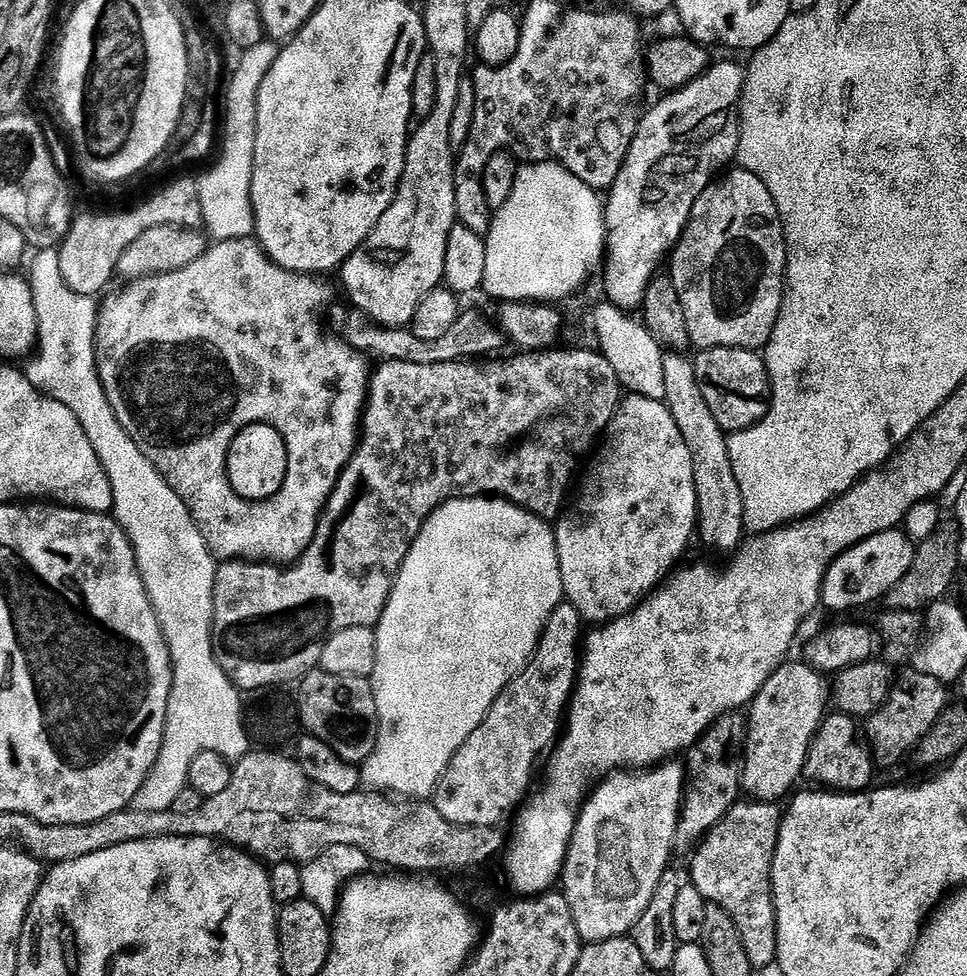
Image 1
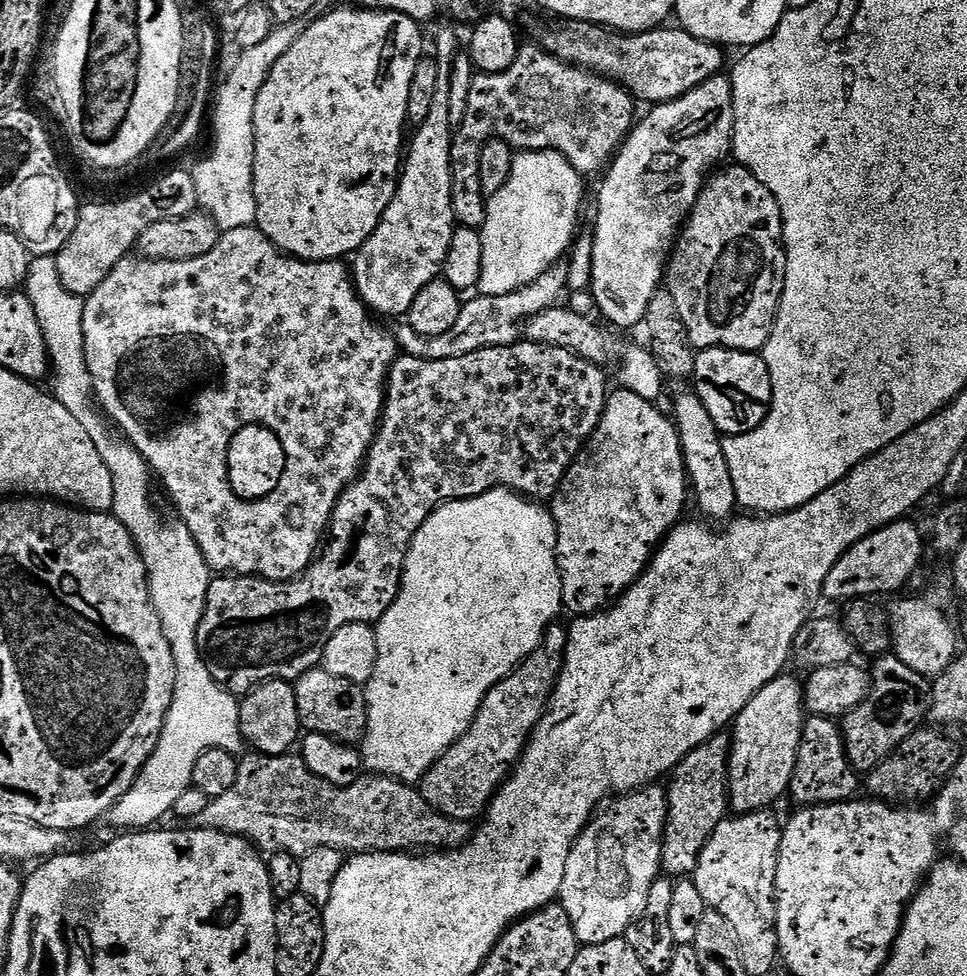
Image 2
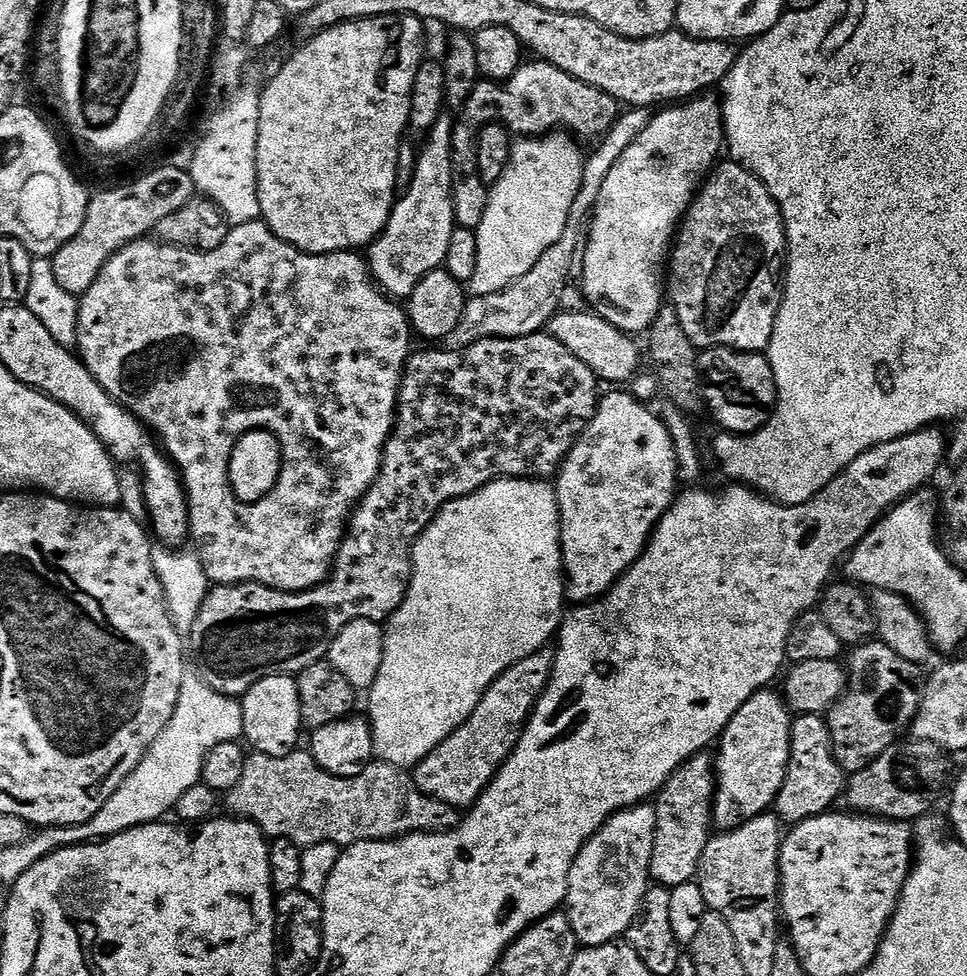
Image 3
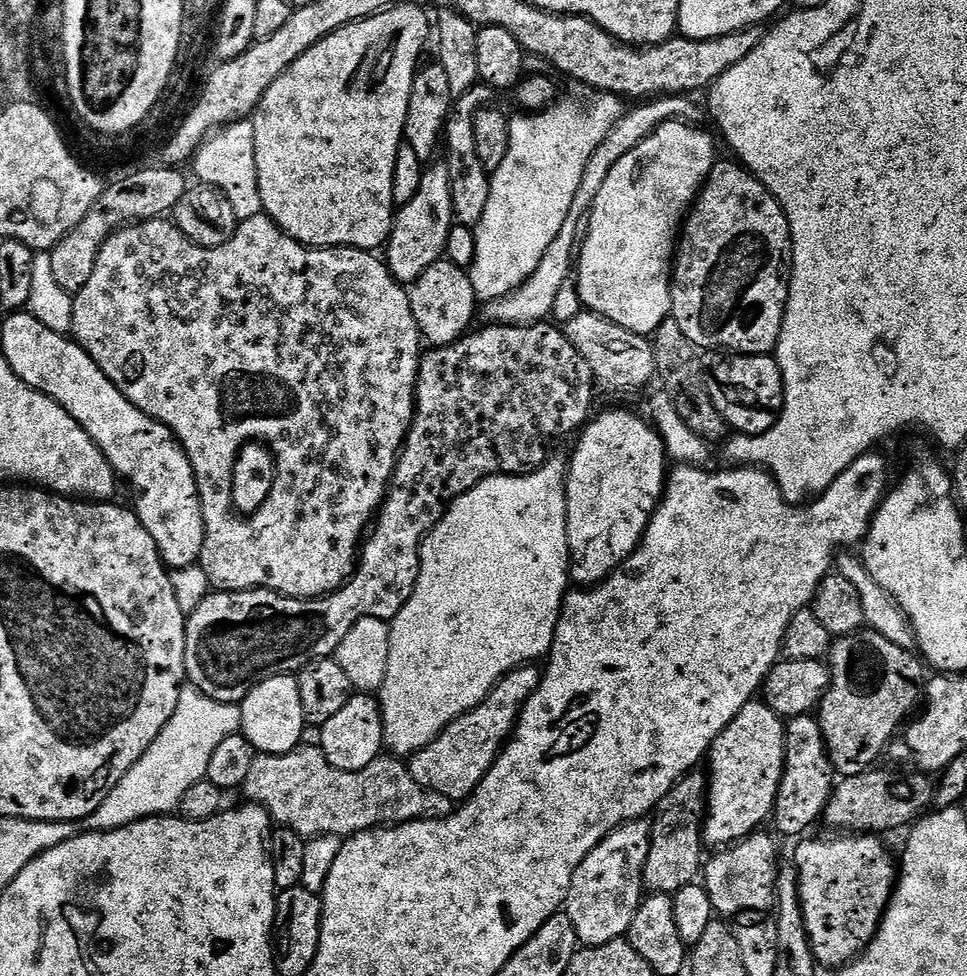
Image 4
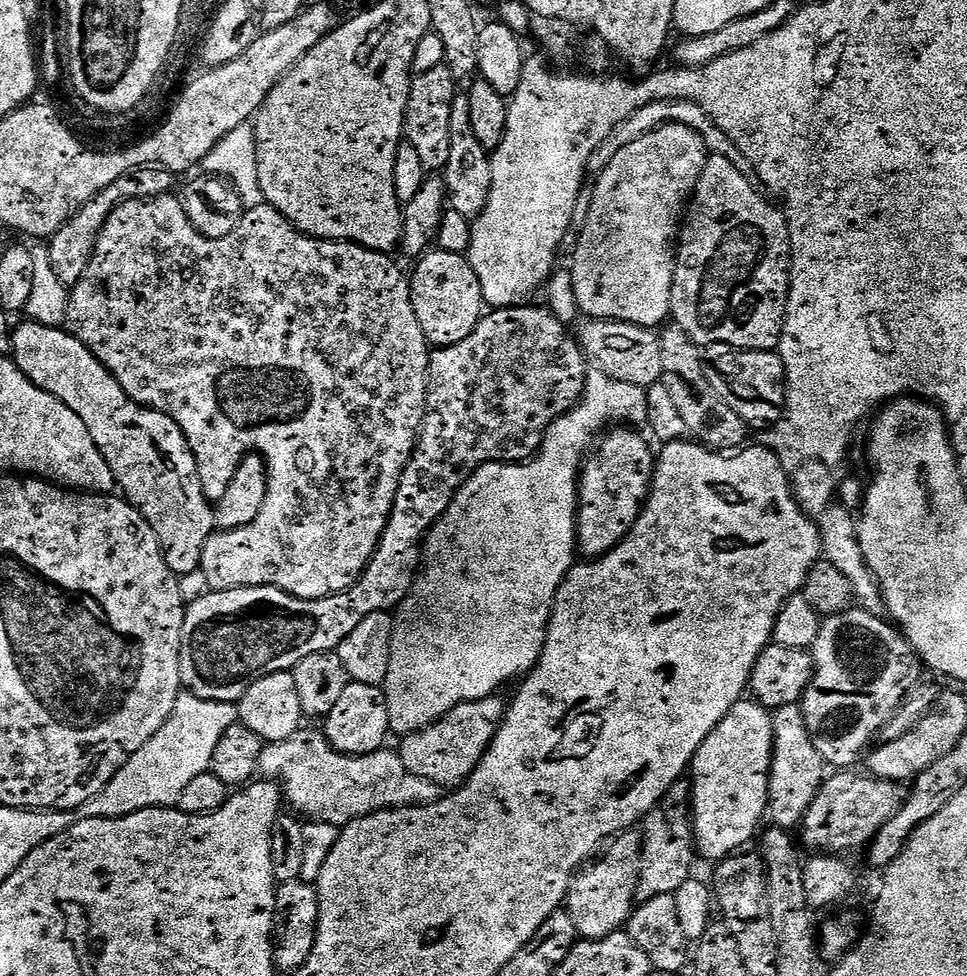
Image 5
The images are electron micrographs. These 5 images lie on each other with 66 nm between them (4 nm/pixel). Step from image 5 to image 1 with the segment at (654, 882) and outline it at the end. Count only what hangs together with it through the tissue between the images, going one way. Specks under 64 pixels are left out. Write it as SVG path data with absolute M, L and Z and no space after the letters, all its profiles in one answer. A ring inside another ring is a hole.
M729 714L721 720L715 720L702 739L688 749L684 764L684 799L680 802L680 821L676 827L674 845L677 853L691 853L741 799L740 779L744 773L744 745L747 742L745 717Z

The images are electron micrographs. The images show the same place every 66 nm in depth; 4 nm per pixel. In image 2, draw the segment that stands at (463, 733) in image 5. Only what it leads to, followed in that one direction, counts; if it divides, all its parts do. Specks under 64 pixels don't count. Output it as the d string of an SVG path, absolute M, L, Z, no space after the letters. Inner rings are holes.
M560 622L550 625L542 642L525 658L524 663L488 691L466 734L455 740L419 781L420 793L430 806L434 806L434 810L451 820L469 822L479 821L488 811L489 802L512 775L524 755L528 739L548 711L548 702L564 669L567 645L567 627Z

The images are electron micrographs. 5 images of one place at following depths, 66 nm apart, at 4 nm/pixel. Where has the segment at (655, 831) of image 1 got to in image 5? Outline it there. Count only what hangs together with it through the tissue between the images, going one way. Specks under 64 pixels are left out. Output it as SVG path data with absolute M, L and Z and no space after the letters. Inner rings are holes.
M639 831L620 833L603 849L605 852L601 860L593 859L573 879L566 897L566 911L574 922L577 937L601 940L612 932L621 931L627 925L636 899L636 879L640 877L641 843L642 836Z

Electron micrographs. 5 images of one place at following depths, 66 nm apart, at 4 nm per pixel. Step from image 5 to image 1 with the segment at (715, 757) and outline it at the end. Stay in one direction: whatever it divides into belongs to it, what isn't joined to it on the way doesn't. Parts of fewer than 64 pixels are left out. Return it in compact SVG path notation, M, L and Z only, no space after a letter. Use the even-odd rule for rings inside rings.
M805 662L792 663L781 664L780 669L766 681L760 693L753 698L746 712L748 742L744 745L744 773L740 783L743 795L756 802L776 804L797 787L796 783L801 783L812 739L830 708L829 681L824 681L827 679Z

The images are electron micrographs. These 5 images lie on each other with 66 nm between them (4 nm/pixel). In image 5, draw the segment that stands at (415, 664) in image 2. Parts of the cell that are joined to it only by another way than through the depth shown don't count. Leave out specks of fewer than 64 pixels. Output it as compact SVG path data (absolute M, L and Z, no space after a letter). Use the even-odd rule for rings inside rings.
M580 406L571 408L566 415L553 422L544 431L544 440L540 444L540 450L531 460L518 464L484 464L481 466L460 487L460 491L452 499L452 505L448 507L444 517L432 525L432 530L426 537L426 559L423 561L422 571L419 573L416 583L412 585L412 592L398 609L398 619L395 621L392 634L392 657L388 667L388 677L382 685L388 699L390 729L393 733L416 732L419 728L424 728L428 724L433 724L435 720L440 720L447 712L454 710L454 706L458 706L462 702L481 700L499 693L500 687L507 680L514 679L513 681L515 681L517 678L523 677L531 672L539 662L546 642L548 623L552 617L552 607L556 601L556 595L578 556L576 509L578 507L580 469L589 455L590 449L597 443L598 437L601 435L599 426L591 424L584 417L582 409L583 407Z

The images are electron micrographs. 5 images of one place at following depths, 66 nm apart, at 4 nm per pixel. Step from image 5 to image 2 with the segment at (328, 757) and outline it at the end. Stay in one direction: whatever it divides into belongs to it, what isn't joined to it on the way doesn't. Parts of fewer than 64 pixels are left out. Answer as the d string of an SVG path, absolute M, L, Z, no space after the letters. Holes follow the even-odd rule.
M251 754L240 760L238 782L226 794L209 799L206 810L194 822L198 828L213 828L235 836L245 836L265 853L289 852L303 858L320 848L338 848L341 853L412 852L413 850L447 850L469 843L474 828L469 821L443 816L420 793L419 787L395 780L392 776L364 774L350 786L339 788L314 774L296 754L265 756Z

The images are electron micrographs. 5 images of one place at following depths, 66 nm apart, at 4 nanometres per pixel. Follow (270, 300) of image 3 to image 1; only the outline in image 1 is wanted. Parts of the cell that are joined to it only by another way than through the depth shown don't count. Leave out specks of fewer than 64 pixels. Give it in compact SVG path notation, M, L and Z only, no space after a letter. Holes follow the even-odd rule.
M252 236L221 240L213 243L198 262L190 262L190 266L182 266L182 270L174 270L157 276L143 276L140 280L125 283L121 292L113 296L105 295L96 313L96 369L100 375L102 386L106 390L106 398L126 434L146 454L146 458L164 475L164 480L182 498L184 505L190 510L190 518L194 518L194 526L198 526L198 534L206 542L210 554L217 561L243 560L245 562L263 562L273 566L291 566L304 555L305 550L320 524L320 515L328 505L328 499L336 489L344 468L356 453L358 437L362 432L362 417L368 403L368 387L370 385L370 367L365 353L352 347L339 335L331 336L320 325L320 316L316 312L324 312L332 304L332 288L327 279L306 272L291 272L278 266L264 252L259 240ZM251 424L269 424L282 436L288 448L288 469L281 489L273 498L263 502L244 500L235 493L231 479L227 476L228 451L235 438Z

